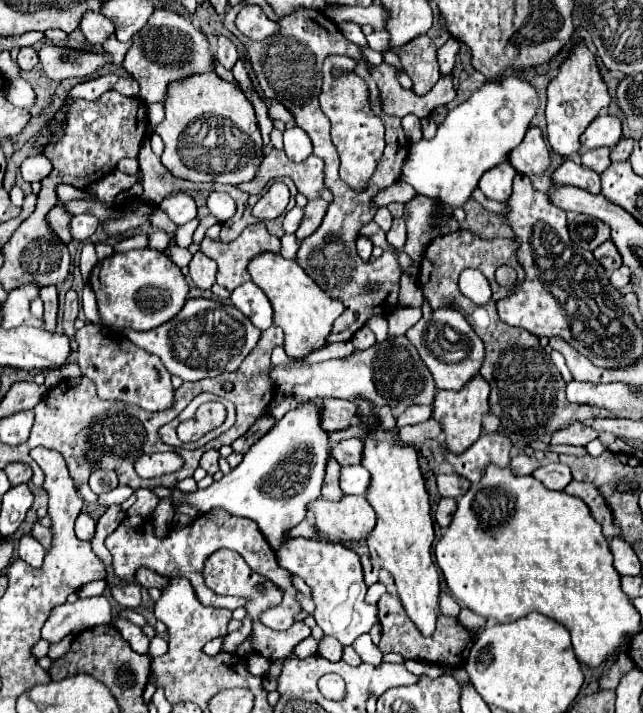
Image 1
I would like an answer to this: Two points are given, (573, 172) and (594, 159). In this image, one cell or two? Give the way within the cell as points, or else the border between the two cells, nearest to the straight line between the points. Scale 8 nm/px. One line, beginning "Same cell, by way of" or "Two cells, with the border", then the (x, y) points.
Two cells, with the border (579, 160), (581, 164), (584, 165), (584, 167), (588, 167), (588, 169), (591, 169), (592, 171), (595, 171), (596, 173), (600, 174)

